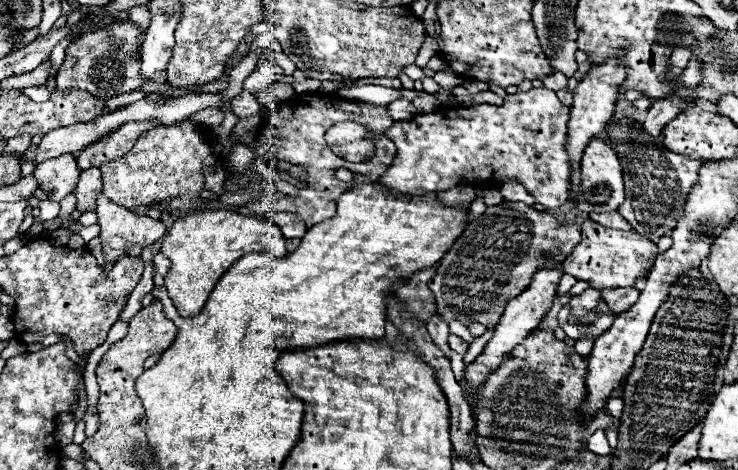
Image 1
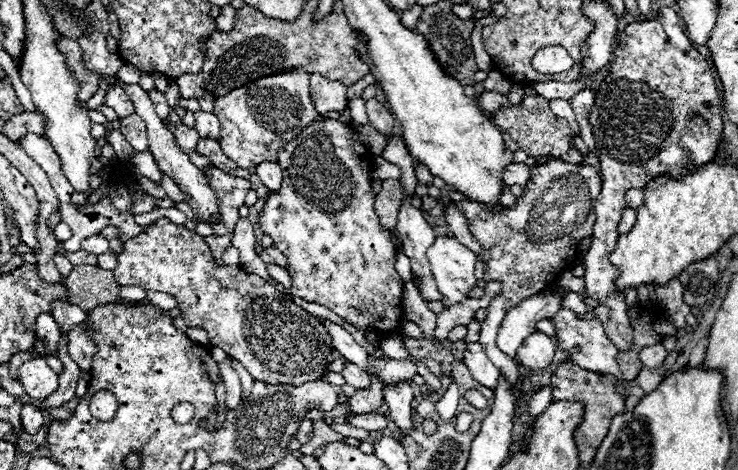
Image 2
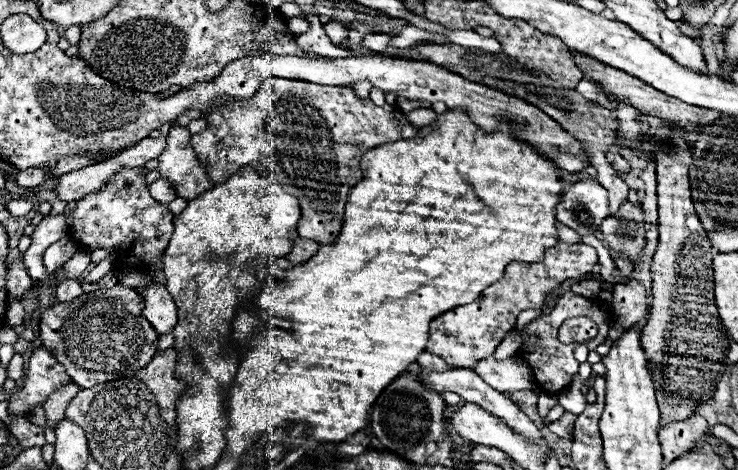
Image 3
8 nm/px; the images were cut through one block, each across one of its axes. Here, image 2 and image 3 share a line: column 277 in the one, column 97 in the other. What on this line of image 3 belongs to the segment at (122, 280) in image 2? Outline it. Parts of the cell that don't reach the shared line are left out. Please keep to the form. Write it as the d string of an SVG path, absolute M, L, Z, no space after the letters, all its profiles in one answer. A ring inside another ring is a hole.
M116 284L112 288L94 290L72 302L54 302L40 310L38 334L58 362L66 368L74 384L90 388L98 382L130 376L150 362L158 350L158 332L144 320L142 300L130 286Z

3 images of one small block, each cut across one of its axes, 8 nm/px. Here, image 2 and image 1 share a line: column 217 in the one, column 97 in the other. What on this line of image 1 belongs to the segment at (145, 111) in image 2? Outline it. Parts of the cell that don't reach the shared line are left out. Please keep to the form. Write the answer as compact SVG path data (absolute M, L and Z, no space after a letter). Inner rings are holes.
M104 192L96 198L96 214L106 260L116 262L134 244L154 244L164 236L164 224L154 218L136 216L124 206L118 206Z

